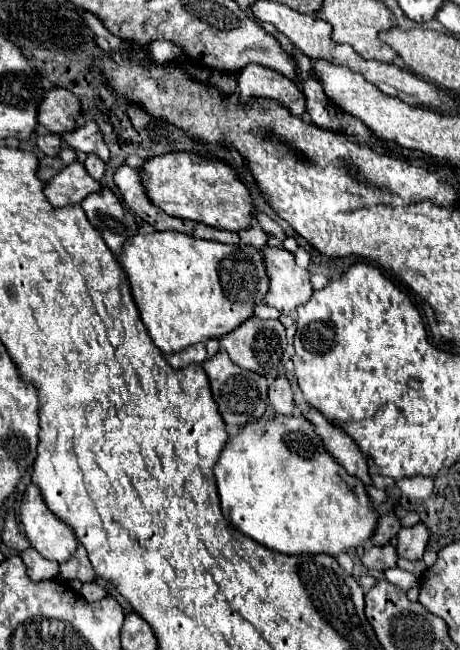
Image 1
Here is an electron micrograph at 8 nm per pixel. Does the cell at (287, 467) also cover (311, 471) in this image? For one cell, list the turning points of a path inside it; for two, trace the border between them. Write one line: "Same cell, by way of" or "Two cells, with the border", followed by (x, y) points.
Same cell, by way of (298, 472)

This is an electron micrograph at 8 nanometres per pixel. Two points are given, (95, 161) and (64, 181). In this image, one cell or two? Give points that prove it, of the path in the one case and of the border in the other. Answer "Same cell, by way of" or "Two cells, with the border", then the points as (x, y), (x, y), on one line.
Two cells, with the border (82, 160), (85, 170), (89, 173), (89, 176), (91, 176), (91, 178), (94, 178), (96, 181), (100, 181)

